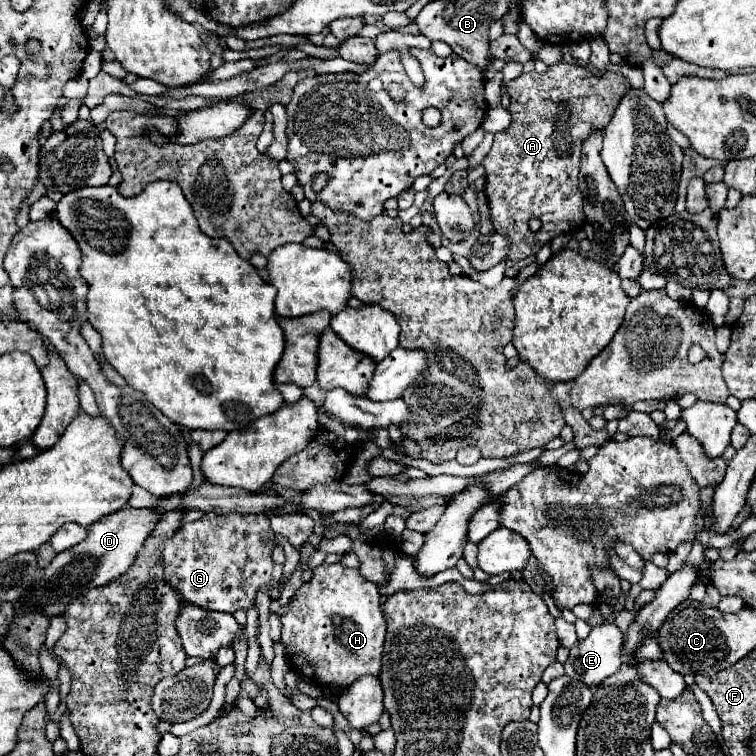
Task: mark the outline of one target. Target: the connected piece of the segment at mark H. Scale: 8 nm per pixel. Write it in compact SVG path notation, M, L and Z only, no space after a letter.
M322 564L314 568L312 578L304 582L294 598L290 610L282 616L282 644L288 654L288 662L298 676L340 694L360 676L378 676L380 658L386 634L386 620L380 608L378 586L364 580L356 568L344 568L342 564Z

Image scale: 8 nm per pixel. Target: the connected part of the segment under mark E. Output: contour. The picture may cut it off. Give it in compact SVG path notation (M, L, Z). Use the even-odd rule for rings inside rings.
M614 622L594 626L588 638L578 640L570 648L570 656L564 664L566 676L588 686L598 686L604 678L612 676L620 668L622 642L624 636Z

